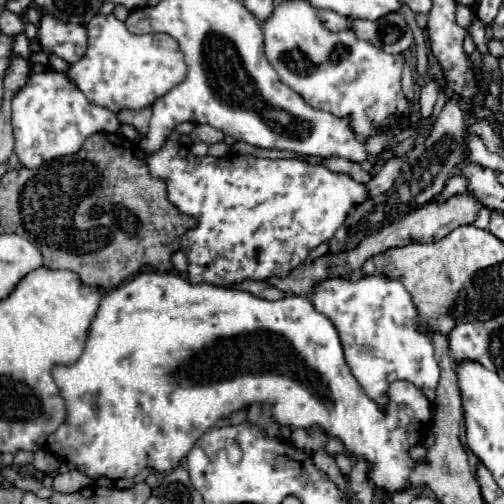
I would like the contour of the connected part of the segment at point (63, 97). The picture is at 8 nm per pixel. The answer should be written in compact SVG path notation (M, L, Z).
M56 70L30 74L26 86L12 100L12 128L16 136L14 152L22 166L36 168L50 158L60 158L80 150L80 144L96 132L118 132L120 120L114 112L94 106L86 96Z

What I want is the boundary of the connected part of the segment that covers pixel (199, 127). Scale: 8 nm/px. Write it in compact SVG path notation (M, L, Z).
M196 124L196 128L192 130L192 138L206 142L206 144L216 144L216 142L224 140L224 134L220 130L208 126L208 124Z

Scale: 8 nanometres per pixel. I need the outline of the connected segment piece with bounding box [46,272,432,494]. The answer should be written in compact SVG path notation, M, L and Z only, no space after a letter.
M166 272L136 274L132 280L116 286L110 294L106 294L102 298L100 310L90 326L86 348L84 348L84 354L80 356L80 360L68 368L54 368L52 374L54 374L58 388L60 388L60 394L66 400L68 418L48 438L46 446L58 458L64 458L66 462L74 464L80 472L84 472L90 478L94 478L94 476L108 476L110 480L134 478L144 468L152 468L156 472L172 472L176 466L180 466L182 458L186 458L192 444L208 428L212 428L220 418L230 418L234 412L238 412L242 408L250 408L254 404L258 404L258 406L268 404L272 410L272 420L278 422L280 426L288 426L292 430L296 430L296 428L310 430L312 426L320 426L328 436L338 438L344 444L348 456L362 458L370 464L368 480L374 484L374 488L384 490L388 494L398 494L398 492L404 492L406 488L410 488L410 474L416 466L416 462L410 458L410 448L420 444L422 434L432 420L432 404L414 384L410 384L406 380L398 380L398 382L390 384L390 388L386 392L388 404L384 408L380 408L380 404L376 404L372 398L368 398L366 392L360 388L360 384L350 374L350 368L344 360L342 346L336 336L334 324L324 314L316 312L306 296L286 296L282 300L270 302L270 300L256 298L250 292L240 292L236 288L224 288L224 286L212 286L212 284L192 284L184 278L180 278L178 274L166 274Z

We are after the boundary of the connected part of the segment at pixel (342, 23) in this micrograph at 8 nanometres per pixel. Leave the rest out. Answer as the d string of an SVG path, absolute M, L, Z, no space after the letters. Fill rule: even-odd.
M318 10L318 16L320 16L320 20L324 22L324 26L328 30L338 32L338 30L348 28L348 18L344 18L344 16L340 16L340 14L332 12L332 10Z

